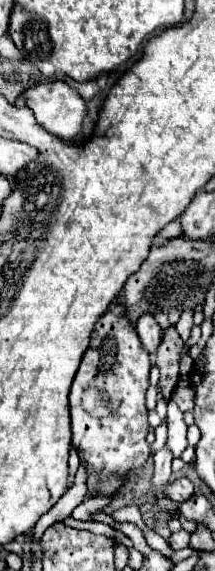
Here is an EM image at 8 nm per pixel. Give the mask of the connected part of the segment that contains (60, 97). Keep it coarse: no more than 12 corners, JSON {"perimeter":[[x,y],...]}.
{"perimeter":[[59,80],[27,88],[37,122],[61,140],[81,132],[85,100]]}

